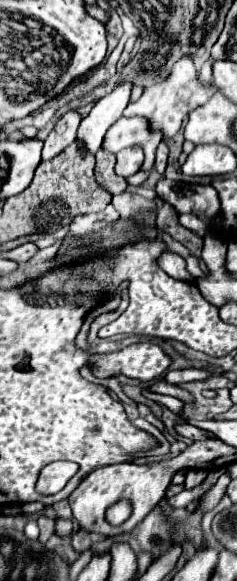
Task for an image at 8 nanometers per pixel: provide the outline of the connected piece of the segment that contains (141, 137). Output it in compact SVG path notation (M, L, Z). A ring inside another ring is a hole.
M121 117L105 135L103 147L111 153L121 151L125 147L141 145L145 154L142 171L151 170L154 167L155 149L161 143L163 135L159 135L151 123L143 117Z

